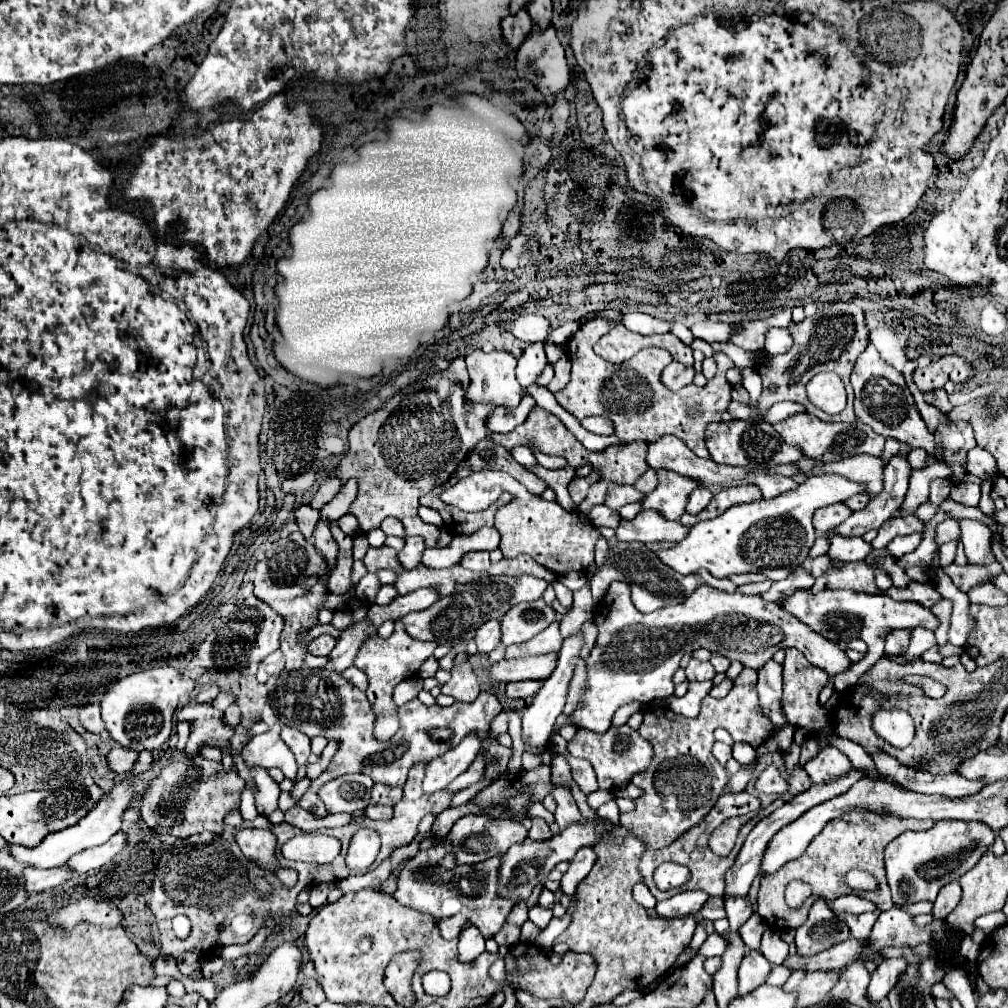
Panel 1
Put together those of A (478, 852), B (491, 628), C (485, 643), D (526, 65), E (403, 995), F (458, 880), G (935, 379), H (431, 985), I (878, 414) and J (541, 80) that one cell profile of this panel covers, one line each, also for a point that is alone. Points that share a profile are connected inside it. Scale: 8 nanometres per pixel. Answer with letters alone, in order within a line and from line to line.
A
B C
D J
E
F
G
H
I

